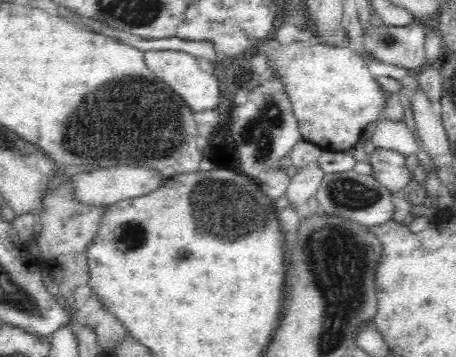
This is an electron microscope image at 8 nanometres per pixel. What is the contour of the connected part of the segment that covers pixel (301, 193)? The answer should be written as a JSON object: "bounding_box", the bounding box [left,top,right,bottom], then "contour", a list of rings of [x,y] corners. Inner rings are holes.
{"bounding_box":[285,160,326,207],"contour":[[[318,160],[306,163],[296,168],[296,170],[297,173],[290,178],[285,195],[289,202],[293,202],[295,206],[301,207],[316,193],[326,173],[319,166]]]}

